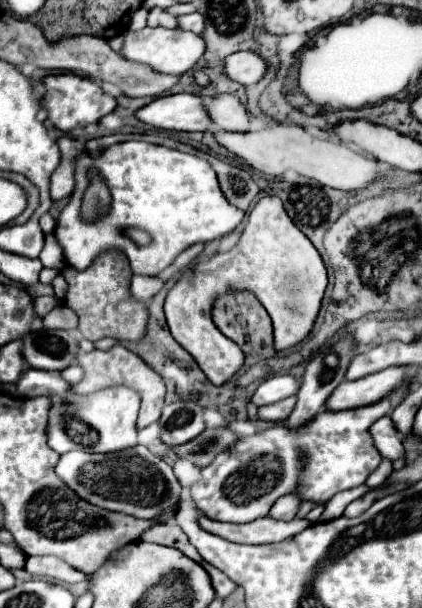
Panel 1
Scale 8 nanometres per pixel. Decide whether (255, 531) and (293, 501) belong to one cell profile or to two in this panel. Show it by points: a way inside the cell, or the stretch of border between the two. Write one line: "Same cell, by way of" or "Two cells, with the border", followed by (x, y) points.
Two cells, with the border (268, 516), (273, 516), (273, 519), (278, 519), (281, 521), (290, 521), (291, 519), (296, 518)

